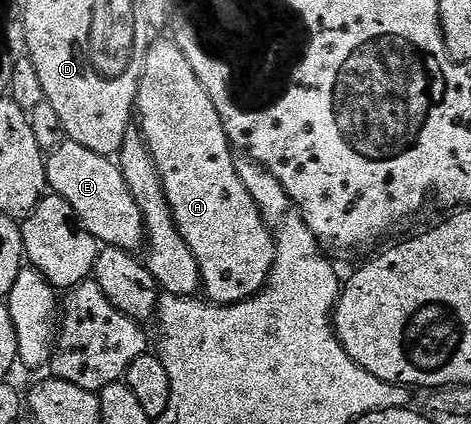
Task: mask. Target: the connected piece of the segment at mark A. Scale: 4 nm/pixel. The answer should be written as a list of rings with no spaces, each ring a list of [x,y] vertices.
[[[166,37],[158,43],[153,43],[145,51],[145,60],[140,60],[139,71],[141,67],[141,75],[137,79],[137,106],[135,108],[135,119],[139,124],[142,139],[145,140],[147,149],[151,153],[151,157],[157,166],[157,173],[161,178],[161,185],[165,190],[165,197],[173,210],[173,220],[177,226],[177,232],[183,237],[183,241],[187,241],[187,245],[191,249],[191,253],[195,257],[195,261],[201,270],[201,287],[206,291],[208,302],[218,305],[232,305],[234,303],[242,303],[244,299],[249,299],[252,295],[256,295],[269,282],[269,270],[273,268],[273,252],[275,250],[275,235],[270,228],[265,226],[265,222],[261,220],[259,209],[255,205],[255,201],[251,201],[251,193],[247,193],[243,181],[239,181],[239,173],[235,173],[235,165],[233,164],[235,155],[231,150],[231,144],[227,133],[223,129],[223,121],[219,121],[219,113],[215,113],[211,97],[207,93],[202,76],[199,74],[198,68],[193,67],[190,59],[181,52],[181,48],[174,43],[172,38]]]

